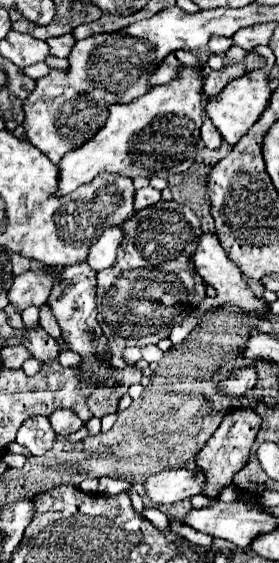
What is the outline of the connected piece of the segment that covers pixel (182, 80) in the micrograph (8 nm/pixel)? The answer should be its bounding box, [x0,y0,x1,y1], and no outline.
[58,62,206,196]

